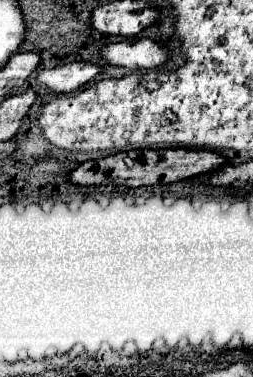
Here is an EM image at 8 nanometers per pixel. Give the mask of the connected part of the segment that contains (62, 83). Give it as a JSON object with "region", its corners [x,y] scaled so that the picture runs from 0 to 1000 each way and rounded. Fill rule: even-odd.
{"region":[[[265,167],[217,183],[154,183],[154,220],[186,225],[217,247],[289,247],[360,220],[399,188],[407,178],[375,167]]]}

